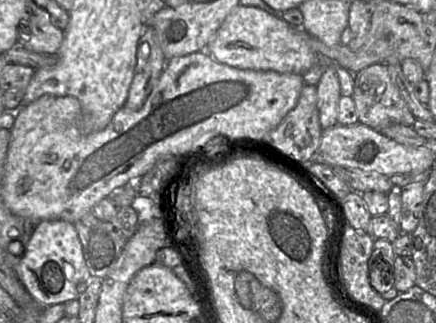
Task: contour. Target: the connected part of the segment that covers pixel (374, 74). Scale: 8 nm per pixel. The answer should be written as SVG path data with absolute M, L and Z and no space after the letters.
M375 63L356 73L351 97L355 103L359 123L374 130L382 130L395 123L412 127L416 121L398 88L392 82L386 63Z

